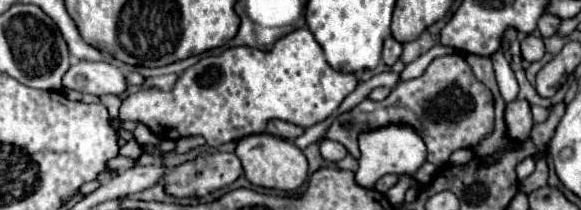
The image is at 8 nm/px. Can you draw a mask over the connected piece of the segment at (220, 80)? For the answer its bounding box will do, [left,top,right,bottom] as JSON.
[119,26,357,148]

